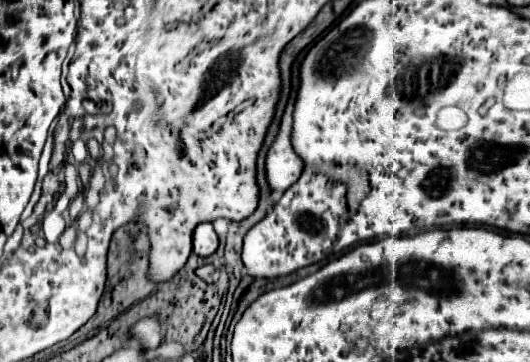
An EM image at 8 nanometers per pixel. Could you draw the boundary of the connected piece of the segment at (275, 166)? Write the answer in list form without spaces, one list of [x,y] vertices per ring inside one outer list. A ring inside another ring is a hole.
[[[289,106],[283,114],[279,136],[267,152],[267,180],[271,190],[285,192],[303,172],[303,158],[291,146],[293,108]]]

